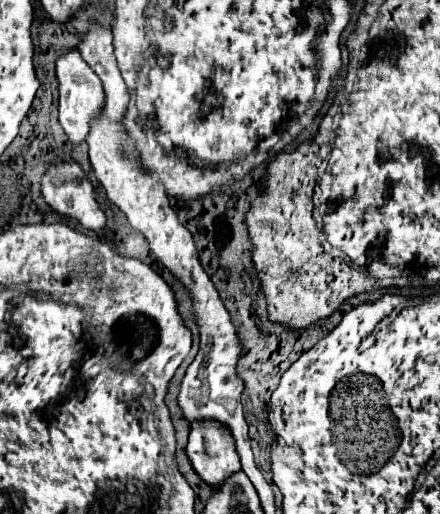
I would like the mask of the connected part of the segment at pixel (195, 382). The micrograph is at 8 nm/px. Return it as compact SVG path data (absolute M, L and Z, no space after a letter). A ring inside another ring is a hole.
M92 26L90 32L86 34L86 40L82 40L80 54L88 62L88 66L98 74L106 92L106 116L102 116L102 124L98 124L94 132L90 132L90 140L88 140L90 164L94 168L94 174L98 182L104 186L108 200L116 204L128 216L130 224L146 236L146 240L150 242L152 254L174 274L176 280L184 284L192 300L194 322L200 328L200 350L194 356L192 364L186 368L186 374L180 382L178 406L182 408L184 420L188 424L194 424L196 420L212 420L222 424L226 430L230 430L230 436L234 438L234 446L242 462L242 470L254 484L258 496L266 498L266 478L254 464L250 438L248 438L248 424L246 424L242 402L240 402L244 382L236 374L236 362L240 358L242 346L240 346L236 328L230 322L228 310L224 308L212 280L200 266L192 234L178 222L178 216L170 206L164 184L158 180L156 174L142 170L140 146L124 126L130 94L116 66L110 28Z

